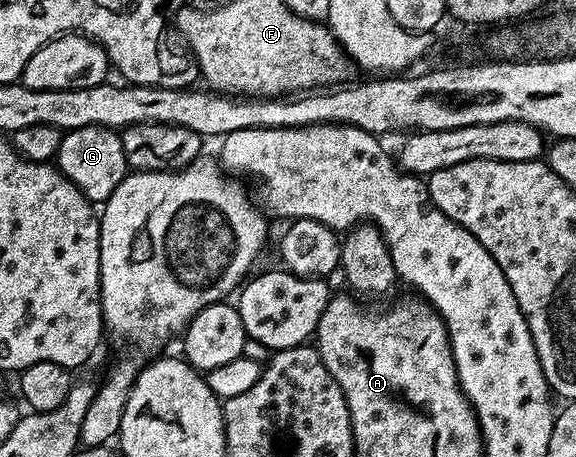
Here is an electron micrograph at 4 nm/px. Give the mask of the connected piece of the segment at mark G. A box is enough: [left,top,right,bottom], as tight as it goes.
[54,126,130,204]

